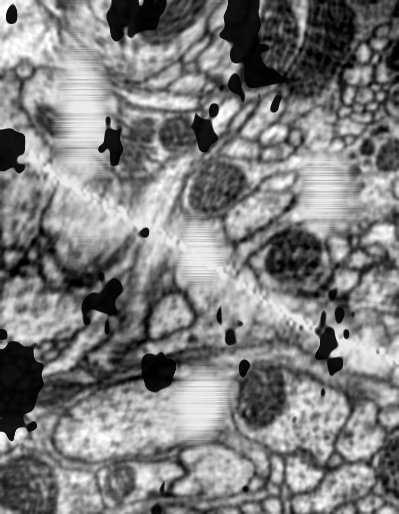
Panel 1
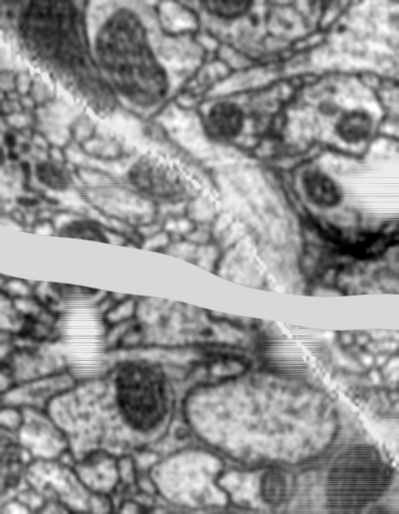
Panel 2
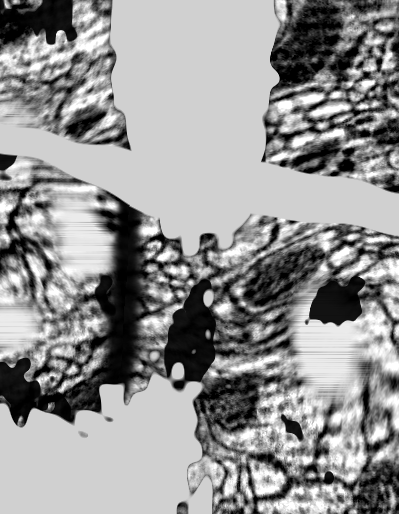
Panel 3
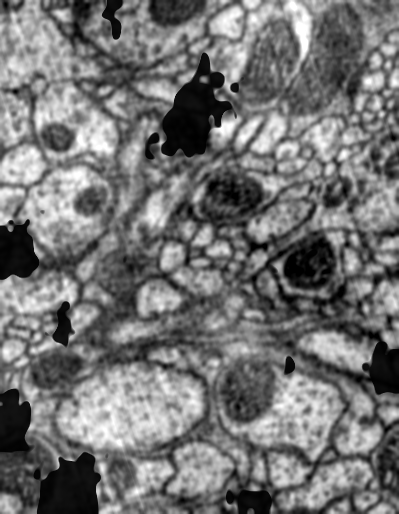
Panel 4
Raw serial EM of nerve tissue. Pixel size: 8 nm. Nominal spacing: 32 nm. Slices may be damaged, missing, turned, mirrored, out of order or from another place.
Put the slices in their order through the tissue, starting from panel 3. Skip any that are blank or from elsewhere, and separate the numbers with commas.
3, 4, 1, 2

